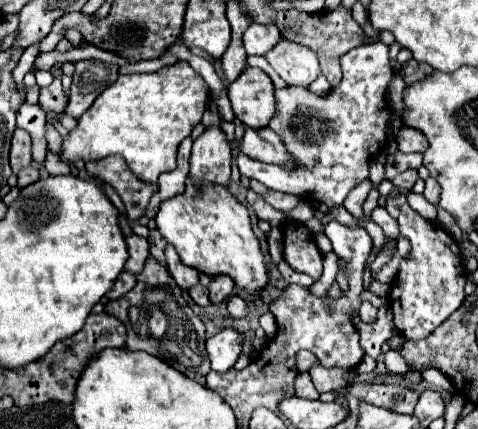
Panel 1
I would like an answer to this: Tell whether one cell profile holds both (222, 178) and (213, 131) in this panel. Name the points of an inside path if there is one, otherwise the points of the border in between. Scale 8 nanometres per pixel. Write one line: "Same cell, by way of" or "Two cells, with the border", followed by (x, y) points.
Same cell, by way of (206, 157)

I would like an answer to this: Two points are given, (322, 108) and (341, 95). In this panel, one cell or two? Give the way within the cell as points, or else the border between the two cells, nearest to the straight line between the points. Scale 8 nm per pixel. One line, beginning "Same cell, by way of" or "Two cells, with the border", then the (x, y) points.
Same cell, by way of (331, 103)

